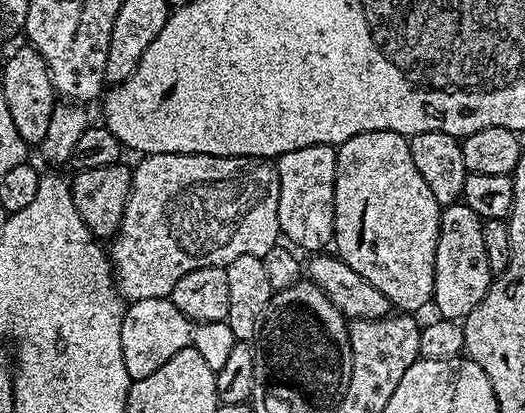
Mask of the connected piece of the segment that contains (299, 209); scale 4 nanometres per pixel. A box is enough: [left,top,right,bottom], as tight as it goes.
[274,145,336,251]

